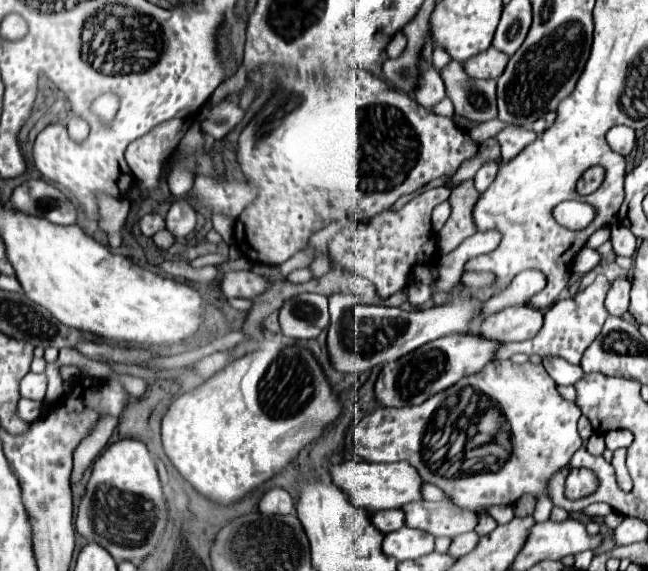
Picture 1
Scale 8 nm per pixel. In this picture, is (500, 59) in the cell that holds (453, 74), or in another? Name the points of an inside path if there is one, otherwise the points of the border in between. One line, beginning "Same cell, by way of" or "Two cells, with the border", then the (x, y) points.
Two cells, with the border (463, 63), (463, 70), (465, 71), (465, 74), (468, 74), (471, 78), (483, 80), (496, 80)

